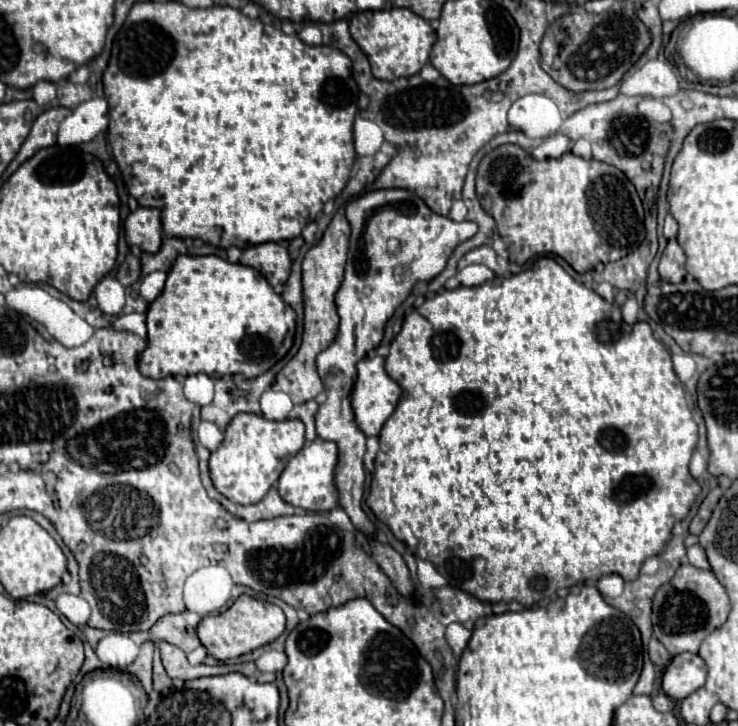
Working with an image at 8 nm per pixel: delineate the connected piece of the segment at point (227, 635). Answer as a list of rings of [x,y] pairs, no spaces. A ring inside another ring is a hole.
[[[242,594],[226,612],[202,618],[202,622],[198,624],[198,636],[210,656],[214,656],[216,660],[230,660],[274,642],[284,632],[284,628],[286,616],[276,604]]]

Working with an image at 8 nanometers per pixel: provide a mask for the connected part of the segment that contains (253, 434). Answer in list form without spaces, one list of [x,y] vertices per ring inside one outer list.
[[[256,414],[234,416],[226,428],[224,442],[210,456],[210,476],[214,488],[236,504],[246,506],[260,502],[304,442],[304,424],[300,424],[300,420],[272,422]]]

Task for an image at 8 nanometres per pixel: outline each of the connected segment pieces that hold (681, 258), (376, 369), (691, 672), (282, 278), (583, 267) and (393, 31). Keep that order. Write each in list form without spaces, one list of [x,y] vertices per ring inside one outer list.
[[[676,238],[668,240],[668,246],[662,252],[662,258],[660,258],[660,264],[658,264],[660,278],[666,280],[666,282],[674,282],[674,284],[682,282],[684,274],[686,274],[684,266],[686,266],[686,254],[684,254],[684,250],[676,242]]]
[[[366,356],[364,360],[358,362],[356,368],[358,368],[358,380],[352,390],[352,406],[354,406],[356,422],[366,436],[378,436],[384,422],[394,412],[394,408],[402,396],[402,388],[386,374],[382,356],[370,356],[370,358]]]
[[[682,652],[674,656],[672,662],[666,666],[666,672],[662,676],[662,688],[670,698],[684,700],[700,686],[704,686],[706,672],[708,668],[698,654]]]
[[[286,240],[250,246],[242,252],[240,262],[258,270],[272,286],[284,284],[290,276],[290,266],[292,266]]]
[[[516,144],[498,146],[480,162],[476,192],[482,208],[498,224],[496,228],[508,246],[510,260],[516,264],[524,264],[538,254],[556,254],[564,258],[578,274],[584,274],[592,270],[596,262],[620,260],[638,248],[646,236],[642,202],[624,172],[606,162],[584,160],[572,152],[556,160],[534,160]]]
[[[408,8],[358,12],[350,20],[350,34],[368,56],[372,74],[378,80],[394,80],[400,76],[410,78],[418,74],[428,62],[428,54],[436,42],[436,30]]]

